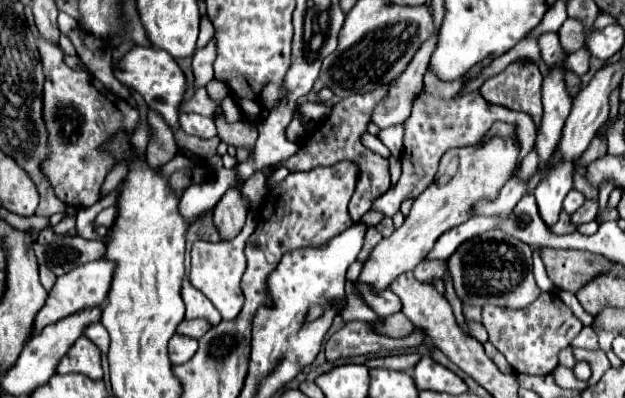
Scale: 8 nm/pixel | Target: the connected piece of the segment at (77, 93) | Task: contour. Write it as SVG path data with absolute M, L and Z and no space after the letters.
M44 38L38 40L40 62L46 76L42 100L50 148L48 158L42 162L42 172L64 204L74 208L88 208L98 202L100 186L106 174L112 170L112 158L100 154L98 146L120 130L134 132L140 116L138 110L132 108L126 100L118 98L104 84L100 86L100 80L84 72L87 69L77 55L62 54L58 47L58 44L48 44Z

